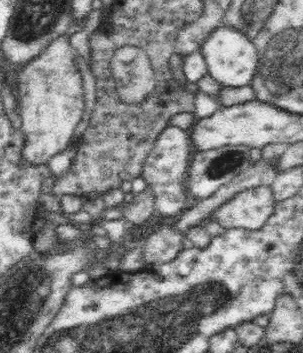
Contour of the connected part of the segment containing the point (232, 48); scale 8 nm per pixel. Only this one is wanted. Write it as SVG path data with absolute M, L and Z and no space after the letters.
M221 25L204 42L201 53L204 55L210 76L225 87L242 88L248 86L257 73L257 48L251 37L239 32L238 28Z

